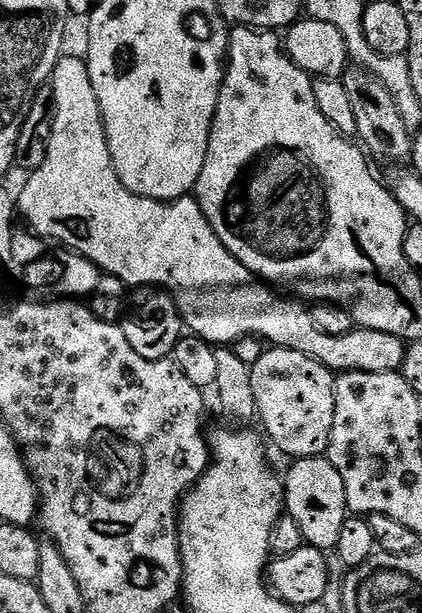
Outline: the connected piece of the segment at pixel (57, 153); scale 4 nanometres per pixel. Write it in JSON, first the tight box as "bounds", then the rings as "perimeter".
{"bounds":[18,55,406,374],"perimeter":[[[61,55],[60,60],[54,66],[50,87],[52,90],[52,101],[54,102],[54,130],[50,130],[50,150],[46,150],[46,162],[42,162],[42,166],[38,166],[38,170],[34,170],[27,177],[28,181],[24,184],[20,196],[18,192],[18,212],[29,229],[35,232],[37,236],[45,237],[63,247],[68,248],[72,252],[80,252],[90,262],[94,262],[101,270],[101,273],[109,276],[116,276],[129,289],[137,288],[163,288],[173,300],[176,301],[180,317],[184,320],[184,327],[193,336],[200,336],[206,342],[210,342],[213,346],[232,346],[236,341],[244,336],[254,336],[258,340],[267,342],[269,345],[278,348],[289,348],[290,350],[298,350],[302,354],[306,354],[310,358],[314,358],[322,366],[326,366],[334,374],[342,372],[365,372],[366,374],[390,374],[391,372],[400,372],[404,367],[404,359],[406,358],[406,342],[402,338],[398,338],[394,334],[382,334],[382,330],[366,330],[359,326],[353,328],[350,334],[342,334],[342,338],[330,338],[330,334],[322,334],[322,330],[318,330],[318,326],[314,326],[312,321],[312,313],[303,303],[297,302],[295,299],[283,300],[280,296],[275,296],[271,292],[273,289],[267,283],[261,282],[257,277],[253,276],[250,270],[246,270],[246,266],[242,266],[242,262],[238,262],[238,258],[234,258],[234,254],[230,254],[230,250],[226,250],[226,246],[222,246],[222,242],[218,238],[218,234],[214,234],[214,230],[210,226],[210,222],[206,222],[206,214],[202,214],[200,204],[194,198],[185,198],[183,200],[173,200],[165,202],[162,200],[151,200],[145,196],[135,196],[130,190],[126,190],[126,186],[122,186],[122,182],[118,178],[118,174],[114,170],[114,162],[110,158],[110,146],[106,138],[106,130],[104,129],[104,119],[100,113],[98,106],[98,94],[94,94],[94,86],[90,82],[90,74],[88,73],[87,63],[83,59],[80,60],[76,56]]]}

